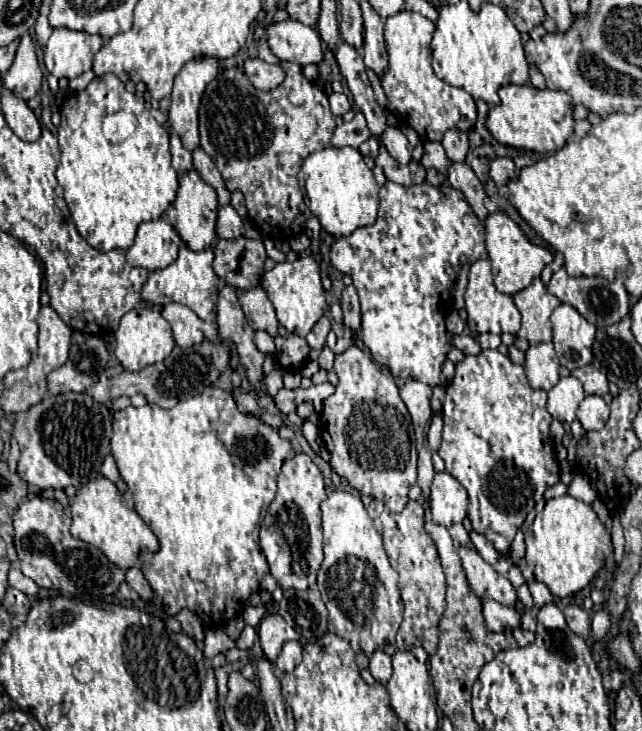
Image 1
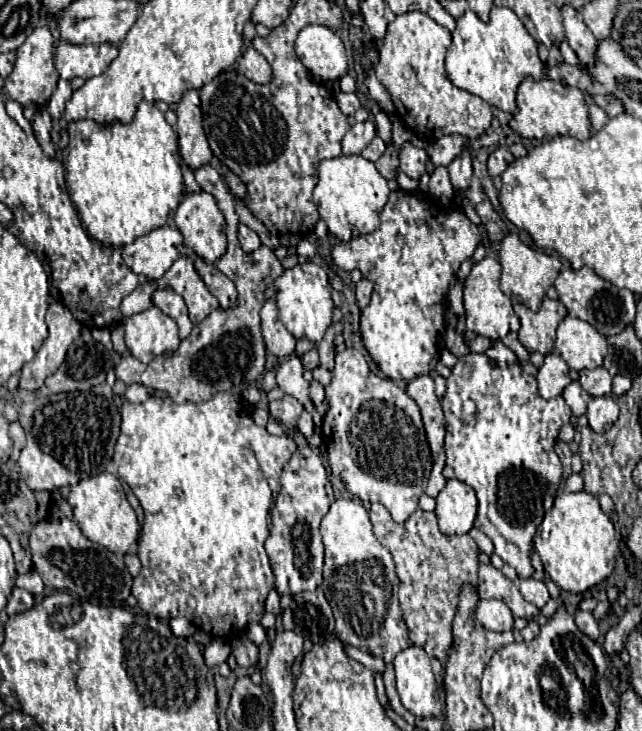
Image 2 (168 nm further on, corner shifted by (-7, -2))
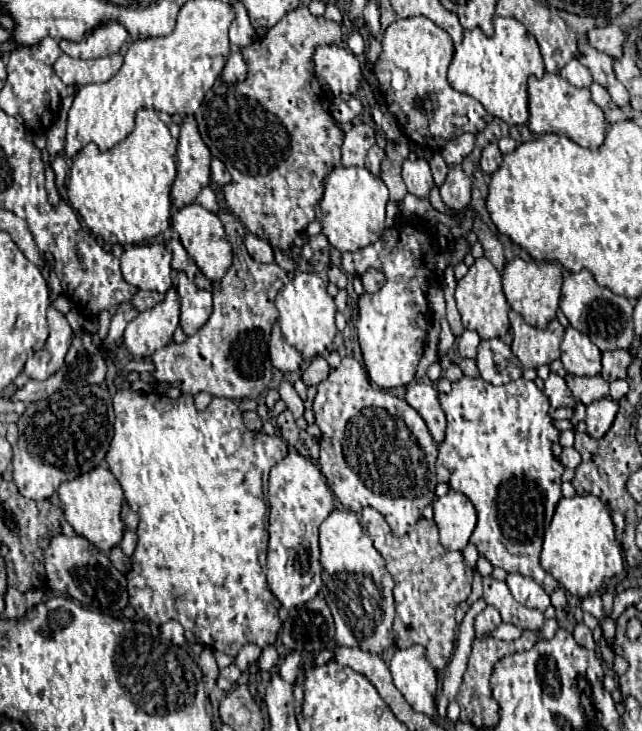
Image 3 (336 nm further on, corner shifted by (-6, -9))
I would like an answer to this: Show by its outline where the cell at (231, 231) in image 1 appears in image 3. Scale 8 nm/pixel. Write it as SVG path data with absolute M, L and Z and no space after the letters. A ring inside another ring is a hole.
M247 233L245 245L247 245L249 255L251 255L255 261L259 261L259 263L273 263L273 261L275 261L275 257L273 257L273 247L271 247L267 241L259 239L257 235Z

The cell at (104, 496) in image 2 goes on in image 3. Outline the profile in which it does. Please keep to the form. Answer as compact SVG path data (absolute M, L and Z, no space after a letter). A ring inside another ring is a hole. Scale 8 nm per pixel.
M95 467L89 473L83 473L71 481L65 481L57 489L59 505L65 513L65 519L71 523L75 533L83 535L87 541L91 541L99 551L109 553L111 547L119 545L125 525L119 517L121 503L123 503L123 491L115 475L107 467Z

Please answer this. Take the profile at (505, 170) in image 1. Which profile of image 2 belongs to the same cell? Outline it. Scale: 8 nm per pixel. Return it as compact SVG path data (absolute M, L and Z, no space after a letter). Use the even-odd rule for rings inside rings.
M498 148L496 152L490 154L488 158L488 172L490 176L502 176L502 172L514 162L514 156L510 154L508 148Z

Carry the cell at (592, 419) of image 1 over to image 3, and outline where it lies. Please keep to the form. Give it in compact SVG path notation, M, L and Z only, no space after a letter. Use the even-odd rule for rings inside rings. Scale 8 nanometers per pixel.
M605 397L605 399L591 403L591 407L587 407L587 419L585 419L587 433L593 439L601 439L609 431L609 427L613 425L617 409L619 409L619 405L611 397Z

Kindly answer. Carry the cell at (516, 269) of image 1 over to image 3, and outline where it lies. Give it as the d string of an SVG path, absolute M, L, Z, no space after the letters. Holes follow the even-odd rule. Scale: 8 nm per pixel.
M513 259L505 265L503 269L503 291L507 297L507 303L511 305L513 311L517 311L527 325L545 329L551 319L555 319L555 313L559 309L559 297L561 297L561 269L553 262L534 260L523 261L523 259Z

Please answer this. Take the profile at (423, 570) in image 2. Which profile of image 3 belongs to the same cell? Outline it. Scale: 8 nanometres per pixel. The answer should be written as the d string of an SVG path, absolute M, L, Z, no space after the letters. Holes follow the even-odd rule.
M365 507L361 511L361 525L373 539L375 549L383 555L387 563L387 571L391 573L395 587L395 609L397 609L397 629L395 633L395 645L399 649L407 649L415 643L423 645L427 649L429 663L441 671L447 667L453 647L455 647L455 611L461 601L465 601L471 593L473 583L473 571L467 567L461 551L447 551L439 543L439 533L435 521L419 519L413 531L409 531L405 537L395 537L383 519L375 509Z

